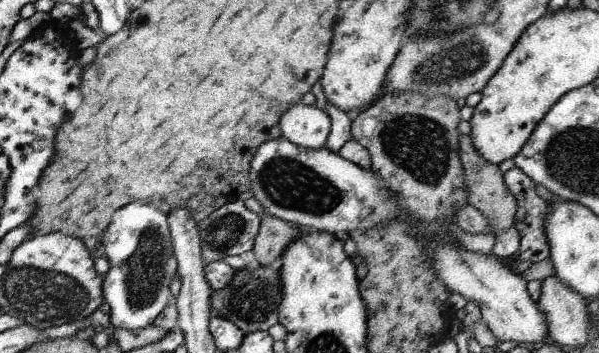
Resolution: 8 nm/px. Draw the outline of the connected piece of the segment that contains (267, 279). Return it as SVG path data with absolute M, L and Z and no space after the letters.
M252 263L241 270L234 270L232 281L220 290L211 290L210 308L216 310L215 317L232 322L244 334L266 331L278 323L280 304L280 274L268 265Z

